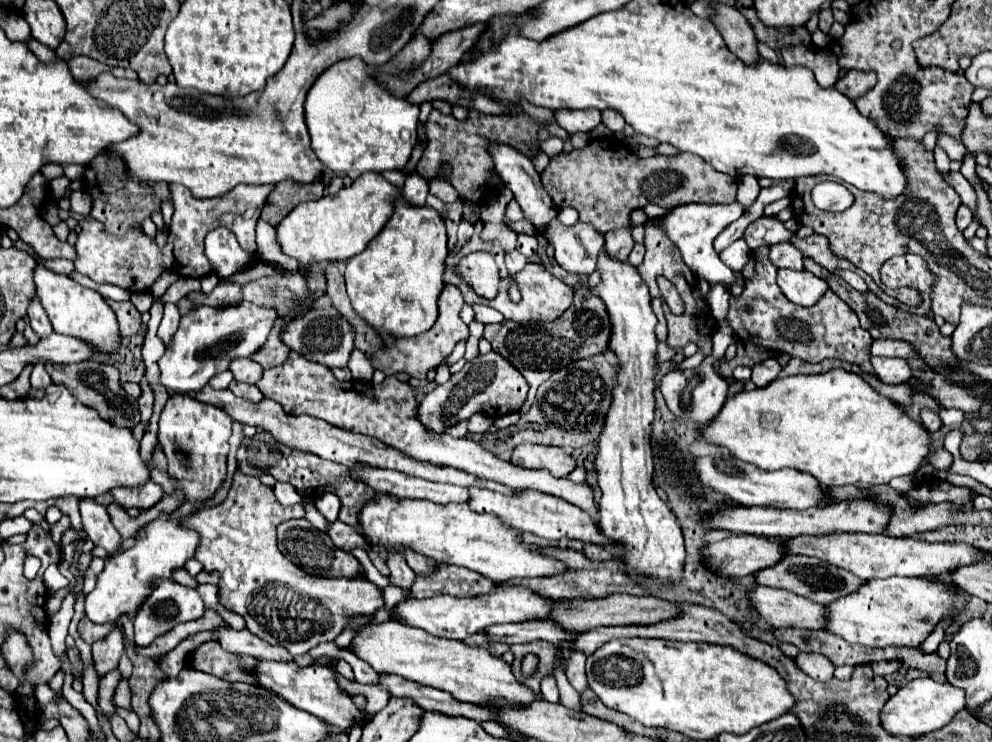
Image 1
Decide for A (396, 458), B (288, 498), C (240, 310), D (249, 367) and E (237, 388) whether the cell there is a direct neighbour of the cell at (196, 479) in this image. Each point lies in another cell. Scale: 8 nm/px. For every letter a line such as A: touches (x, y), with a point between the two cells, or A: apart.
A: touches (215, 405)
B: apart
C: touches (182, 393)
D: apart
E: apart

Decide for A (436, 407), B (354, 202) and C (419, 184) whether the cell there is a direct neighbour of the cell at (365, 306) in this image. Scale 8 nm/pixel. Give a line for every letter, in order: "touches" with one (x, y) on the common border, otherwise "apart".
A: apart
B: touches (377, 233)
C: touches (411, 203)

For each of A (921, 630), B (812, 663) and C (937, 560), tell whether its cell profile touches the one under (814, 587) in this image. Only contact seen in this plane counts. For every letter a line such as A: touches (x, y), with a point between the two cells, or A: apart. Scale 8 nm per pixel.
A: touches (845, 594)
B: apart
C: touches (827, 563)

